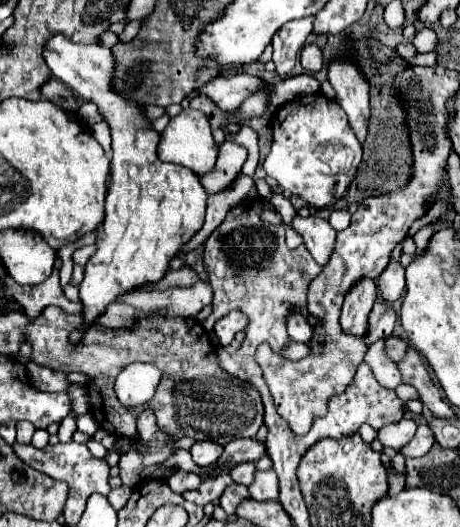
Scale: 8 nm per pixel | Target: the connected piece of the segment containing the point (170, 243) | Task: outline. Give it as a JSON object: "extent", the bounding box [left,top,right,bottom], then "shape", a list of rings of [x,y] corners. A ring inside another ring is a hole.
{"extent":[43,33,207,345],"shape":[[[57,33],[47,39],[43,59],[53,77],[71,87],[79,97],[89,99],[99,107],[113,137],[111,183],[105,199],[105,219],[101,225],[103,237],[95,243],[97,251],[87,261],[85,277],[79,285],[83,325],[69,337],[71,345],[77,345],[85,329],[97,323],[99,315],[103,315],[119,295],[145,285],[155,285],[165,277],[171,259],[177,257],[183,245],[189,243],[203,227],[207,193],[191,169],[159,161],[159,133],[147,129],[149,121],[143,117],[137,103],[113,93],[109,87],[113,73],[113,53],[109,47],[79,45]]]}

